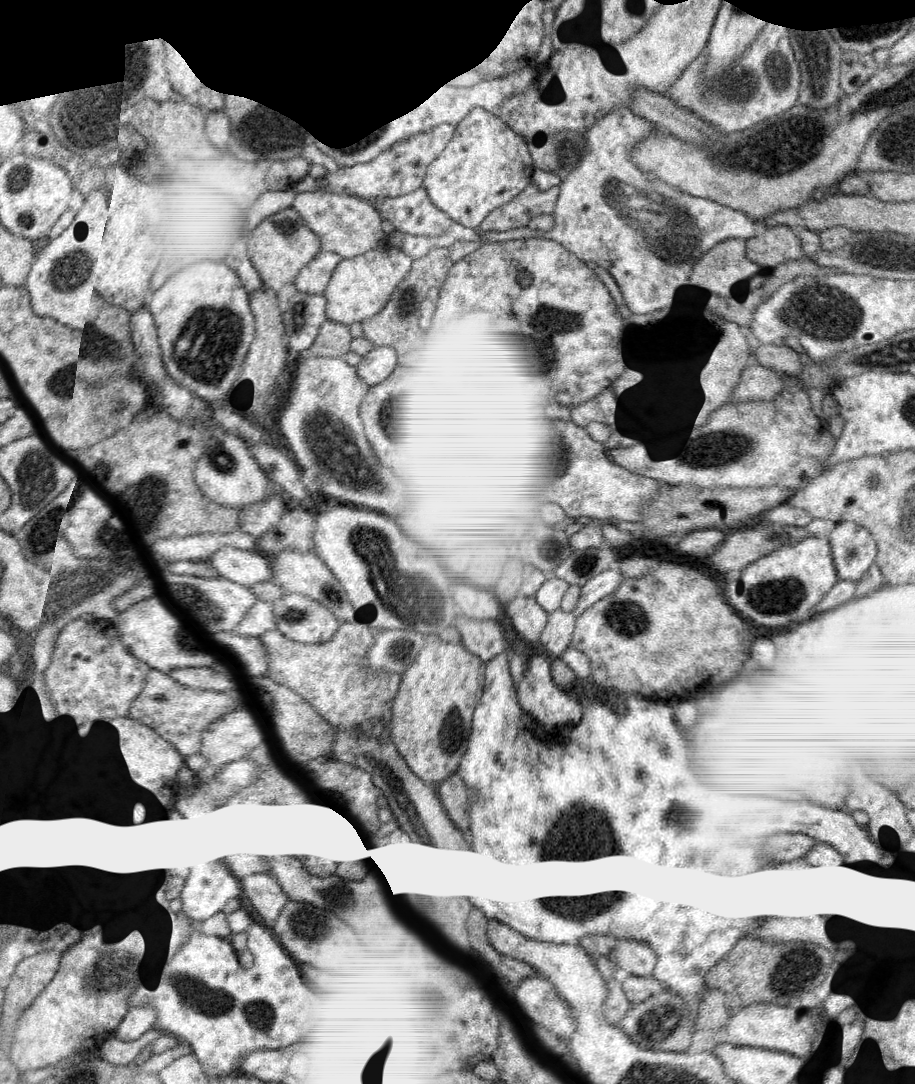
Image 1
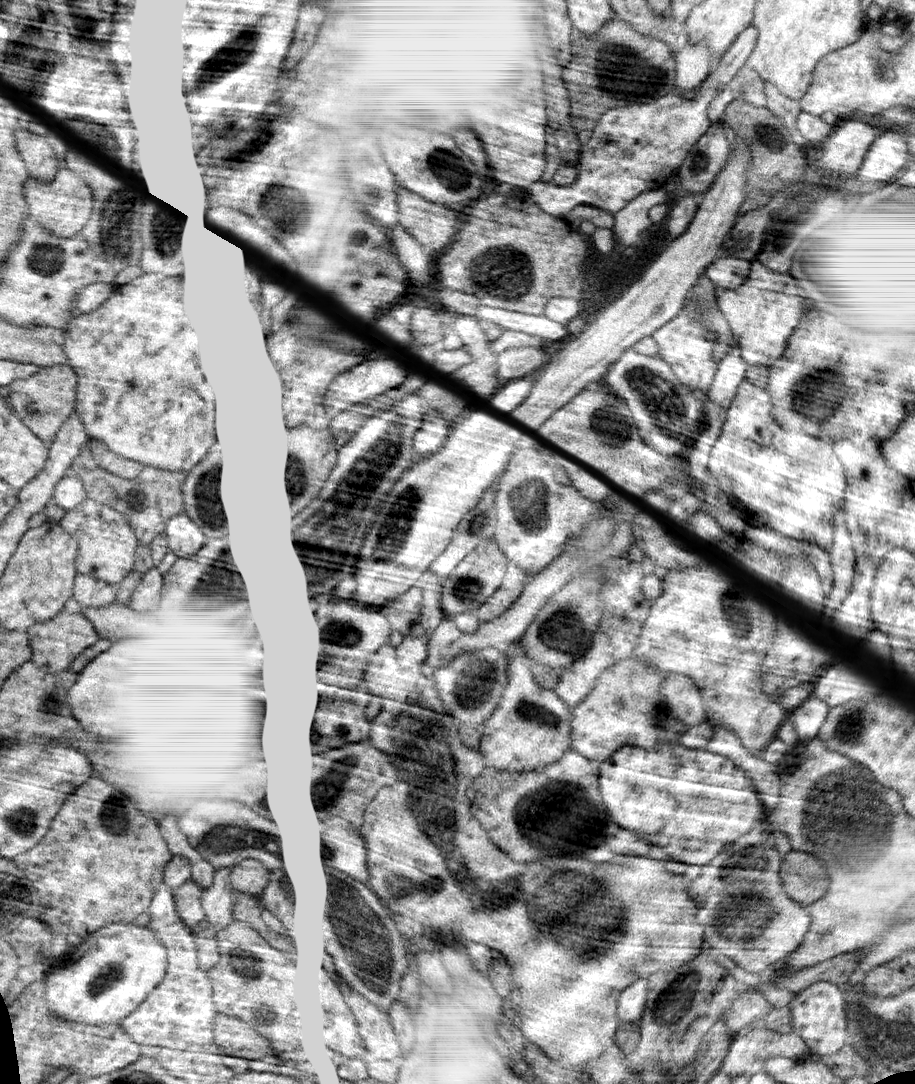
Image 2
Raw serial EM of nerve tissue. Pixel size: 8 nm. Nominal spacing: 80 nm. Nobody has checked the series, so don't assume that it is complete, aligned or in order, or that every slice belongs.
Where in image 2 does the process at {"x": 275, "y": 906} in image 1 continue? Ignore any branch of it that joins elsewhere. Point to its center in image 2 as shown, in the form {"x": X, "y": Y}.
{"x": 794, "y": 659}

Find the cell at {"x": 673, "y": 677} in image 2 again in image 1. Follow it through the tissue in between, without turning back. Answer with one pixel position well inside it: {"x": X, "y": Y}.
{"x": 244, "y": 728}

